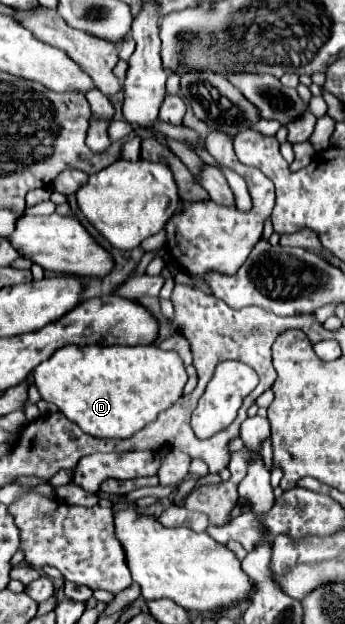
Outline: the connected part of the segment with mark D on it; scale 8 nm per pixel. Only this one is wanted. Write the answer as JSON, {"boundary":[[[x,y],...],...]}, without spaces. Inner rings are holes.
{"boundary":[[[156,344],[148,346],[62,346],[48,360],[38,364],[32,372],[34,386],[46,402],[52,402],[60,412],[76,422],[86,434],[96,438],[130,438],[148,422],[156,420],[160,412],[178,402],[188,380],[184,364],[176,352],[160,350]]]}

